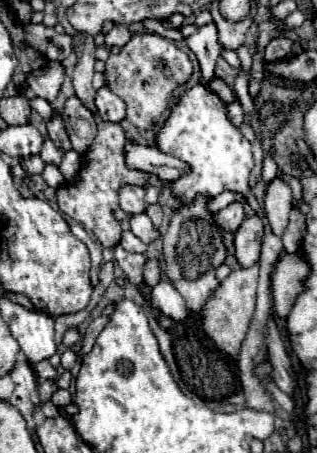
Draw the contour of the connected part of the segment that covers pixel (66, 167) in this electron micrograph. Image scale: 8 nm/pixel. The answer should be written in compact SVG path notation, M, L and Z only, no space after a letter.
M69 150L69 152L63 156L63 160L61 160L61 164L59 164L59 170L61 170L63 178L65 178L69 184L75 184L75 182L79 182L81 156L79 156L77 152Z

